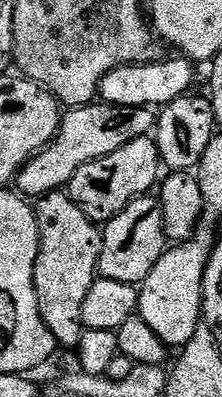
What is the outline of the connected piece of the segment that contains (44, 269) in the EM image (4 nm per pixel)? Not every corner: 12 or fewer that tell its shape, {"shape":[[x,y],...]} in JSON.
{"shape":[[65,191],[34,208],[40,318],[77,349],[102,228]]}

